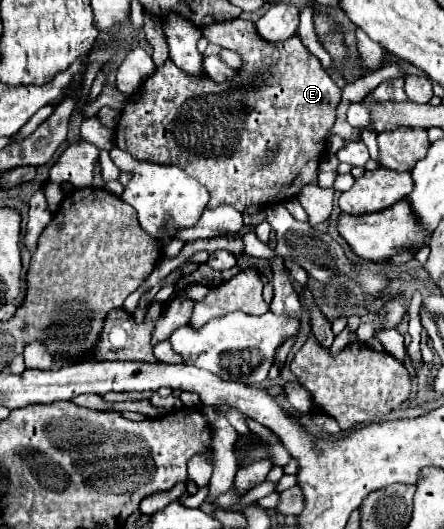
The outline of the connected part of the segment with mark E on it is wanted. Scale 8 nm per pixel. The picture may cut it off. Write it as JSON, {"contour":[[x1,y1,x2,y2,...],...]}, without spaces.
{"contour":[[231,20,231,22,223,22,223,24,213,24,207,26,203,30,203,36,209,42,219,44,221,48,229,48,235,50,243,56,243,68,237,72,235,80,229,80,227,84,217,84,213,80,195,80,189,76,183,76,183,72,171,62,167,60,163,66,157,68,157,72,141,86,141,88,129,96,127,106,121,112,119,124,117,124,117,132,115,132,115,144,119,148,123,148,125,152,129,152,131,156,135,156,137,160,151,160,151,162,159,162,159,164,171,164,171,166,179,166,183,168,189,176,195,176,201,184,207,186,207,190,211,192,211,204,209,208,217,208,217,206,233,206,239,212,243,212,247,206,265,206,265,204,275,204,275,202,283,202,289,200,293,196,299,194,299,190,307,184,317,184,317,166,321,162,321,156,327,148,327,140,331,138,331,128,335,124,335,112,337,112,337,104,341,100,341,90,339,86,329,78,329,74,323,70,323,66,319,64,319,60,315,56,311,56,311,52,307,48,303,48,303,42,299,40,299,36,291,36,291,40,285,40,283,44,263,44,257,40,257,36,253,34,253,22,249,20]]}

